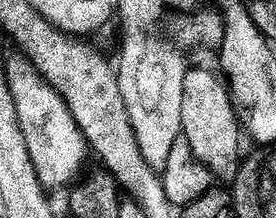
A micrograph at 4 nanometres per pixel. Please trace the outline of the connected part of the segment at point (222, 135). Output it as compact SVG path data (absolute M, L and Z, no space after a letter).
M187 69L183 84L181 137L188 140L192 152L206 165L211 175L229 179L238 169L238 134L240 118L230 103L230 91L225 81L213 69Z

